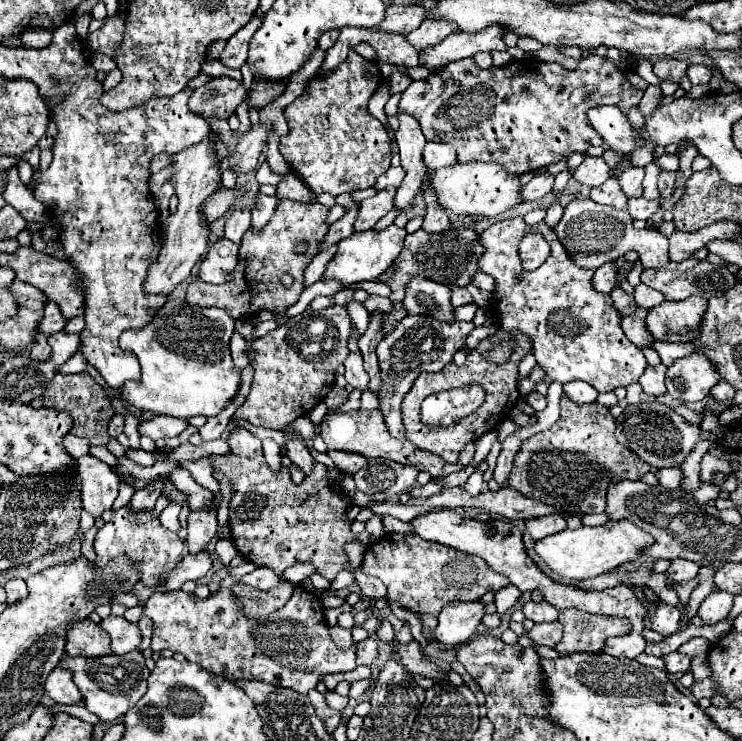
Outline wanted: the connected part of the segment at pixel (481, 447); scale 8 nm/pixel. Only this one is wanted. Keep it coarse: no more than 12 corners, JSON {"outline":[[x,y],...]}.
{"outline":[[496,431],[484,434],[475,441],[475,455],[469,465],[476,467],[486,459]]}

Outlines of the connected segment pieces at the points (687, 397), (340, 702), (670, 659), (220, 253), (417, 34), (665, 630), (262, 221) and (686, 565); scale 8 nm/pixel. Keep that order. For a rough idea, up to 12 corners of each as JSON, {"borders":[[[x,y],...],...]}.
{"borders":[[[700,353],[668,367],[668,393],[702,401],[720,381]],[[335,691],[325,694],[326,702],[332,709],[344,709],[349,698]],[[680,653],[662,657],[668,673],[690,671],[690,657]],[[220,239],[202,259],[198,277],[218,285],[230,281],[238,245]],[[424,19],[406,35],[414,49],[440,43],[454,33],[450,21]],[[660,603],[652,629],[672,635],[680,621],[678,607]],[[258,195],[252,229],[260,231],[276,211],[278,197]],[[674,559],[668,571],[674,581],[688,581],[698,575],[698,565]]]}

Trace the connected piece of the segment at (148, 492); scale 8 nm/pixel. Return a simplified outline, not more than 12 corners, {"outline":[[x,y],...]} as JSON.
{"outline":[[158,483],[132,495],[128,507],[134,513],[152,511],[160,497]]}

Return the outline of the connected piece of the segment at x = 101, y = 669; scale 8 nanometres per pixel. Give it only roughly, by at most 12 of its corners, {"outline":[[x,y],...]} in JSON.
{"outline":[[140,651],[64,655],[86,709],[108,723],[146,693]]}

